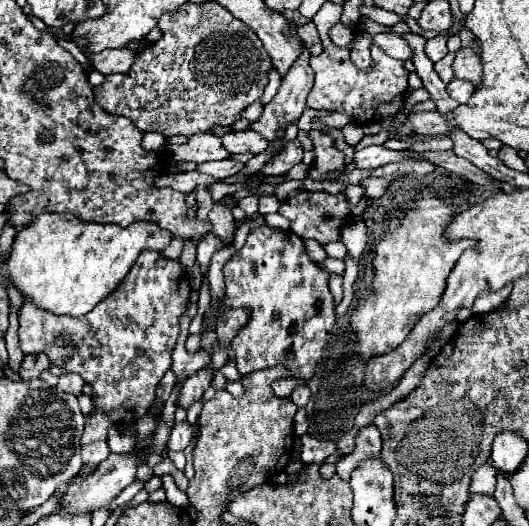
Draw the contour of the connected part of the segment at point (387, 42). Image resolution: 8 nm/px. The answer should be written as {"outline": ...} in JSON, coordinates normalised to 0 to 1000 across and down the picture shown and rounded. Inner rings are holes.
{"outline":[[[741,61],[703,65],[703,80],[741,110],[775,114],[775,87],[767,87],[767,80],[760,80],[760,72],[752,65],[741,65]]]}

